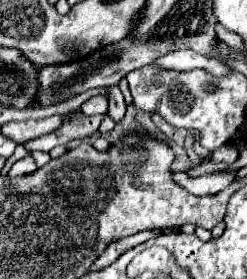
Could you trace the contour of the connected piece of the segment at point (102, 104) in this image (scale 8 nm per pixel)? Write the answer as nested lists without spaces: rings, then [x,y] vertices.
[[[97,95],[97,97],[91,97],[89,101],[85,101],[83,105],[81,105],[81,111],[87,111],[87,113],[107,113],[107,97],[101,97],[101,95]]]

